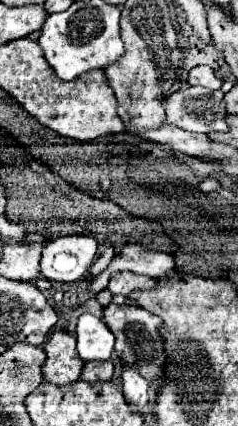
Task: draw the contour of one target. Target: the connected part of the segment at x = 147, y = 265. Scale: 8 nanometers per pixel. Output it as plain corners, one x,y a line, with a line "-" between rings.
128,243
110,261
110,265
104,269
104,273
92,277
90,293
98,293
98,291
106,289
110,275
116,271
132,271
132,273
146,275
152,279
162,279
172,269
174,269
172,255
162,253
162,251
154,251
154,249
144,249
140,243

